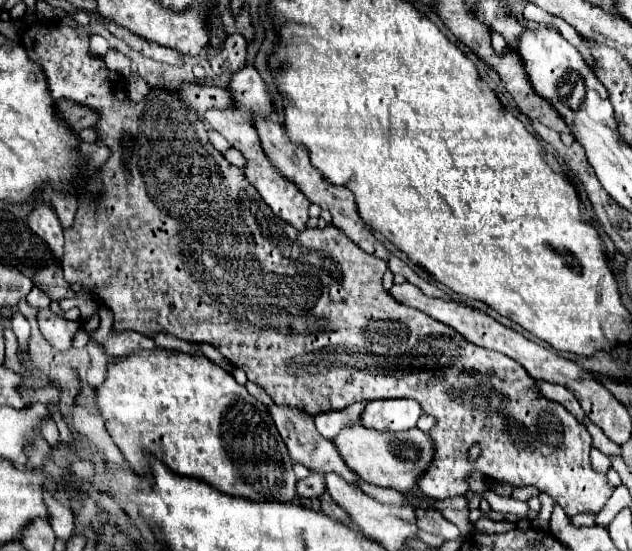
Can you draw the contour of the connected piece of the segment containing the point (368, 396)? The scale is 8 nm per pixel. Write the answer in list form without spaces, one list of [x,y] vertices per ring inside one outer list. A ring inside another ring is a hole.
[[[34,22],[24,30],[22,36],[22,44],[28,50],[30,58],[34,62],[40,62],[46,78],[48,78],[48,88],[54,100],[60,98],[70,98],[74,102],[86,102],[86,106],[94,106],[94,110],[102,112],[102,122],[98,122],[98,130],[100,130],[100,142],[108,144],[108,148],[112,150],[108,162],[98,170],[94,186],[100,184],[102,194],[98,200],[90,198],[88,194],[80,194],[78,198],[78,212],[76,212],[76,220],[74,226],[70,230],[64,230],[64,238],[66,238],[66,246],[64,246],[64,258],[62,258],[62,270],[64,270],[64,278],[68,284],[82,284],[86,288],[90,288],[92,292],[96,292],[102,302],[112,310],[114,314],[114,332],[124,332],[124,330],[134,330],[146,338],[156,338],[160,332],[162,334],[170,334],[174,338],[186,340],[186,342],[206,342],[212,344],[214,348],[218,348],[236,368],[242,368],[248,374],[248,380],[252,380],[254,384],[258,384],[260,388],[264,388],[268,392],[268,396],[274,402],[286,402],[288,406],[306,410],[308,414],[316,416],[320,412],[326,410],[342,410],[354,402],[362,402],[362,400],[382,400],[382,398],[414,398],[420,402],[424,414],[434,416],[436,424],[434,428],[428,432],[428,436],[432,438],[434,444],[434,458],[430,462],[430,466],[422,472],[422,476],[418,478],[418,488],[422,494],[430,496],[430,498],[452,498],[452,496],[462,496],[468,490],[468,478],[474,472],[480,472],[484,478],[492,480],[492,482],[504,482],[510,486],[536,486],[540,492],[550,494],[568,516],[576,516],[580,512],[600,512],[606,504],[606,500],[612,496],[614,488],[608,486],[606,482],[606,474],[594,472],[590,466],[590,448],[592,448],[592,438],[588,434],[588,430],[558,402],[552,402],[548,398],[544,398],[538,390],[536,390],[536,380],[530,378],[526,374],[526,370],[522,370],[522,366],[508,358],[506,354],[494,352],[494,350],[486,350],[482,346],[474,346],[472,342],[468,342],[462,334],[458,334],[454,328],[434,320],[432,316],[404,306],[400,304],[396,298],[392,298],[384,288],[382,288],[382,274],[386,272],[388,264],[380,258],[374,258],[370,254],[366,254],[364,250],[360,250],[342,230],[338,230],[336,226],[328,224],[326,228],[306,228],[306,230],[296,230],[294,226],[290,226],[288,222],[284,222],[282,218],[278,218],[260,198],[258,190],[254,186],[250,186],[250,182],[246,180],[244,172],[232,164],[226,162],[226,158],[206,140],[206,128],[204,128],[204,120],[202,116],[198,116],[194,110],[190,110],[188,106],[184,106],[184,102],[178,98],[176,92],[166,90],[166,88],[152,88],[146,98],[142,102],[132,102],[130,98],[126,98],[126,92],[120,88],[118,82],[118,72],[112,72],[104,60],[100,56],[94,56],[88,48],[88,38],[90,32],[84,26],[66,26],[66,24],[48,24],[48,22]],[[260,306],[280,306],[278,312],[254,312]],[[370,322],[384,322],[392,324],[392,350],[386,356],[386,364],[382,364],[384,356],[382,354],[360,354],[360,352],[352,352],[356,350],[356,336],[364,336],[368,332],[368,324]],[[340,346],[344,348],[342,352],[326,352],[326,354],[314,354],[320,352],[324,348],[334,348]],[[478,444],[480,446],[480,454],[476,458],[476,462],[470,462],[468,450]]]

